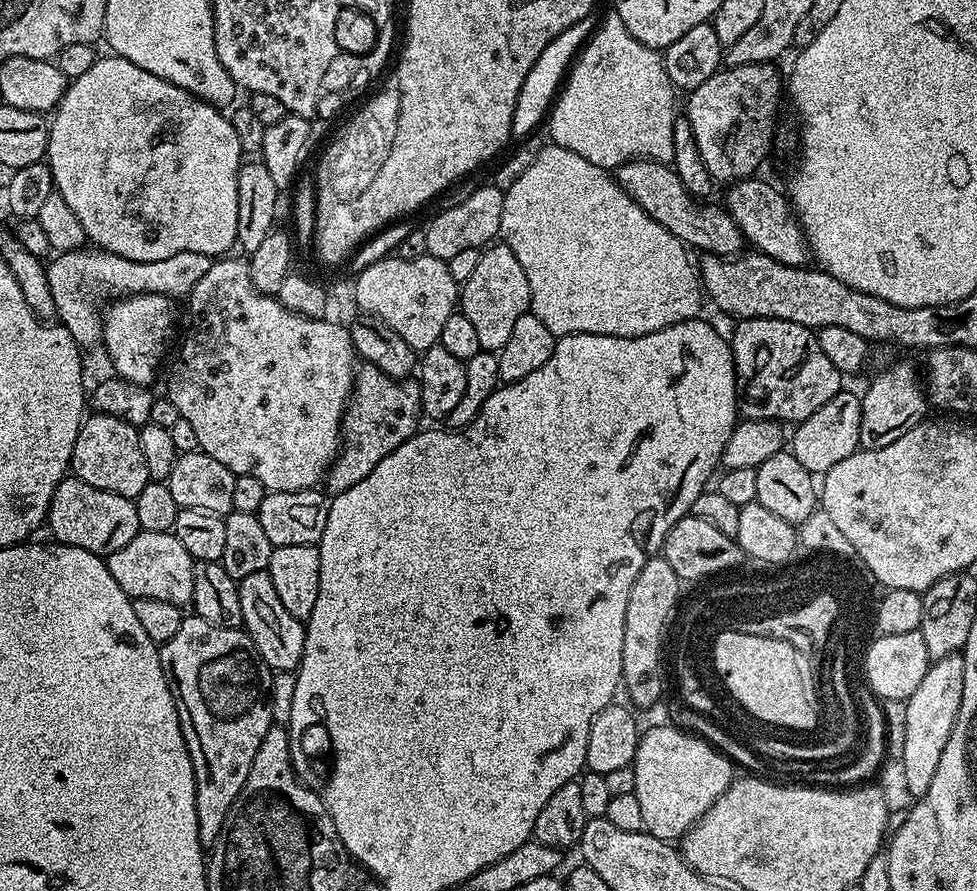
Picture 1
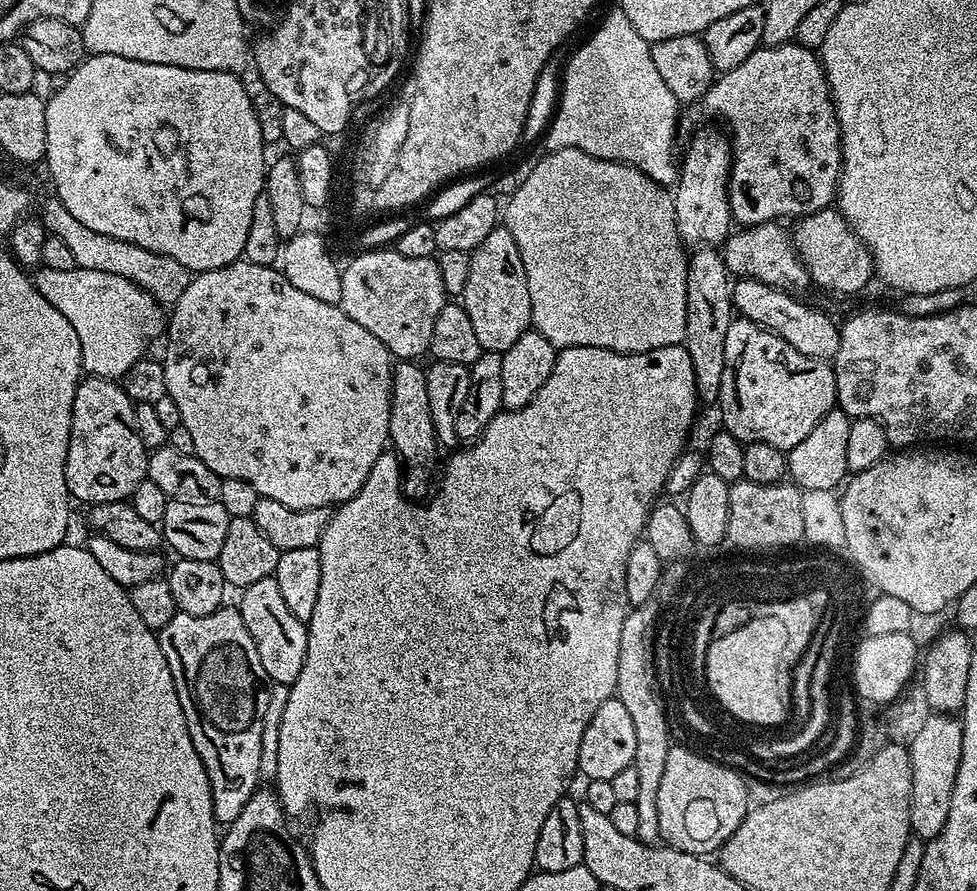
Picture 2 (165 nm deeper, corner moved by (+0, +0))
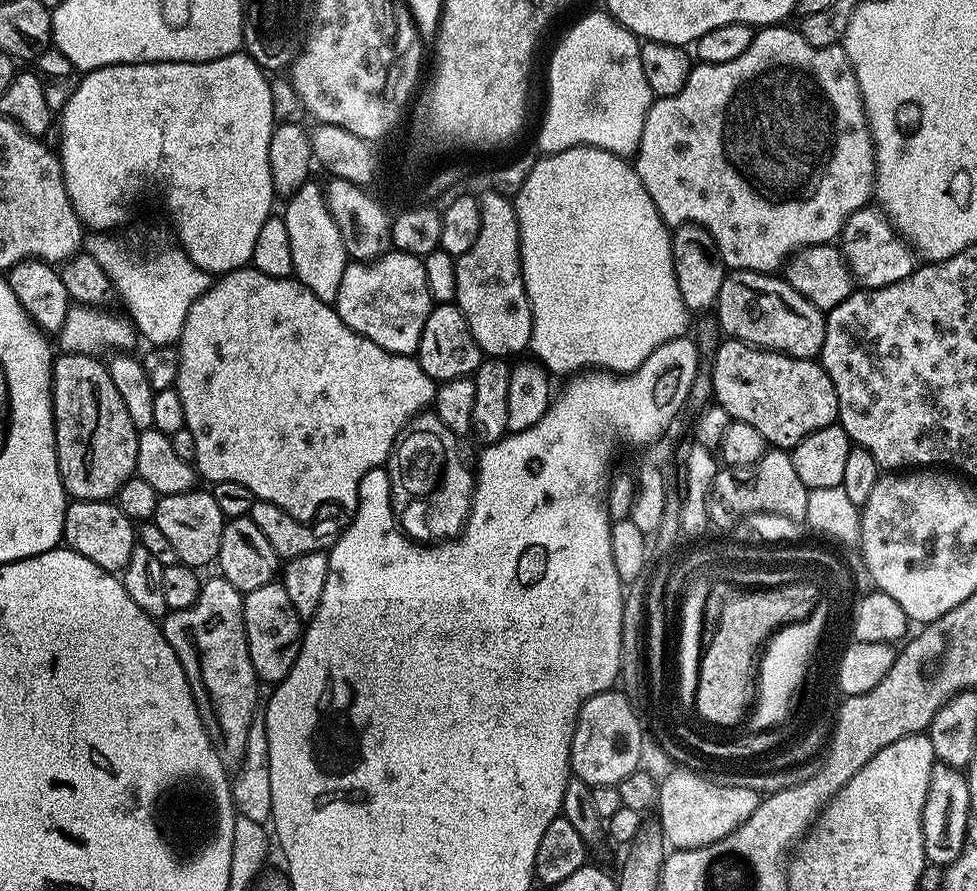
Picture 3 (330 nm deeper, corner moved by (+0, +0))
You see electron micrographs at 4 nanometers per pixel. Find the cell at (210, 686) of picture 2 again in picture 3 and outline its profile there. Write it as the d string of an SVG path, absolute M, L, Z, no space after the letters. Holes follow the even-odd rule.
M219 574L205 579L200 586L200 593L194 606L186 606L186 610L169 611L163 617L162 627L166 642L178 654L178 662L182 662L182 670L186 670L186 678L190 682L190 690L196 699L202 722L206 726L212 745L220 754L225 765L237 765L245 750L247 730L251 726L252 717L258 711L256 705L256 684L258 677L250 662L250 650L246 642L244 629L244 598L241 592Z

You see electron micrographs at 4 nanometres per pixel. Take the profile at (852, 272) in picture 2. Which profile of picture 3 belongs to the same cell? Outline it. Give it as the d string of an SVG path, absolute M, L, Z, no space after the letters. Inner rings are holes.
M865 206L852 214L844 223L838 244L852 267L855 279L859 283L861 280L864 288L890 286L915 272L918 267L917 253L913 245L896 230L888 216L876 206Z

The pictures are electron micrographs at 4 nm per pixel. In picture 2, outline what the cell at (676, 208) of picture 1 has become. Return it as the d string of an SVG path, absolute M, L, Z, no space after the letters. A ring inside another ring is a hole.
M781 223L749 224L729 231L728 239L722 245L724 264L733 277L757 280L781 292L804 294L800 292L810 288L808 271L792 245L789 231L779 224Z

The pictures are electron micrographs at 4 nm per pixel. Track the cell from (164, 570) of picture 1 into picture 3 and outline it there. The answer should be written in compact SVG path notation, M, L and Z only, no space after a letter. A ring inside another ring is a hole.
M72 500L64 519L63 543L82 554L82 558L90 558L94 566L102 566L102 570L120 574L130 562L130 554L138 547L138 532L134 521L122 514L112 500Z

